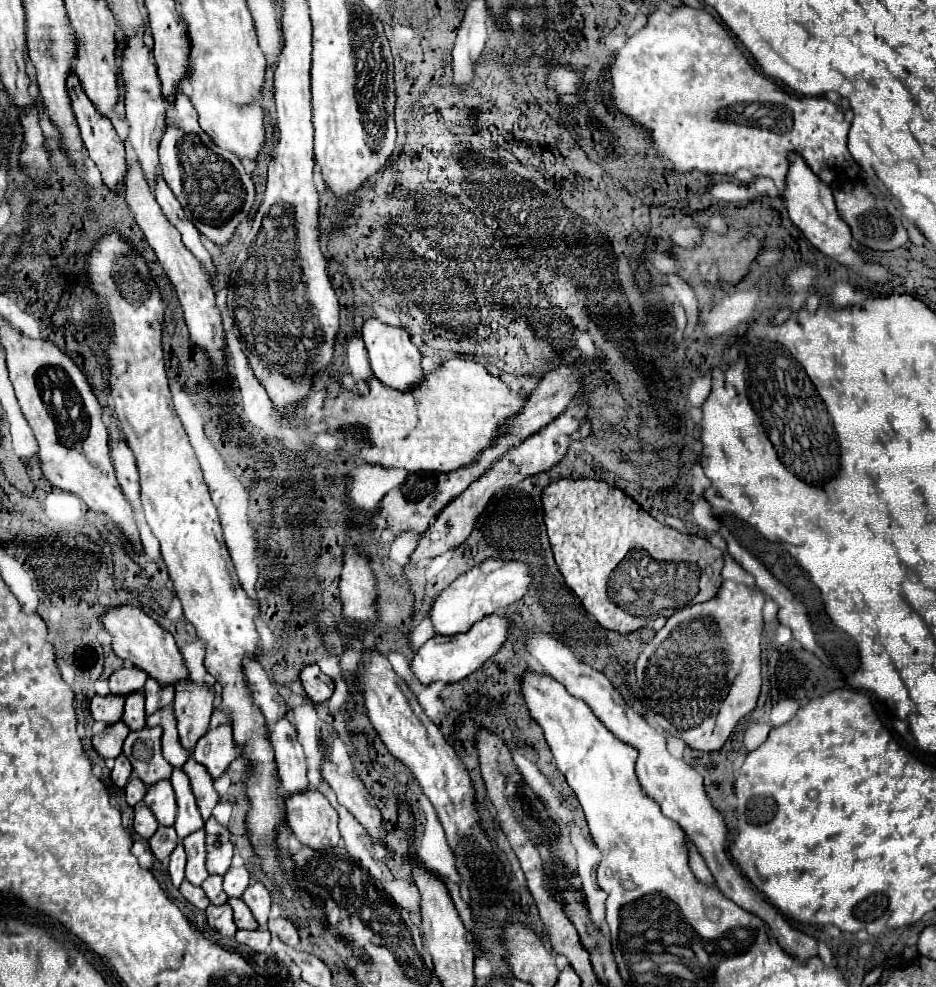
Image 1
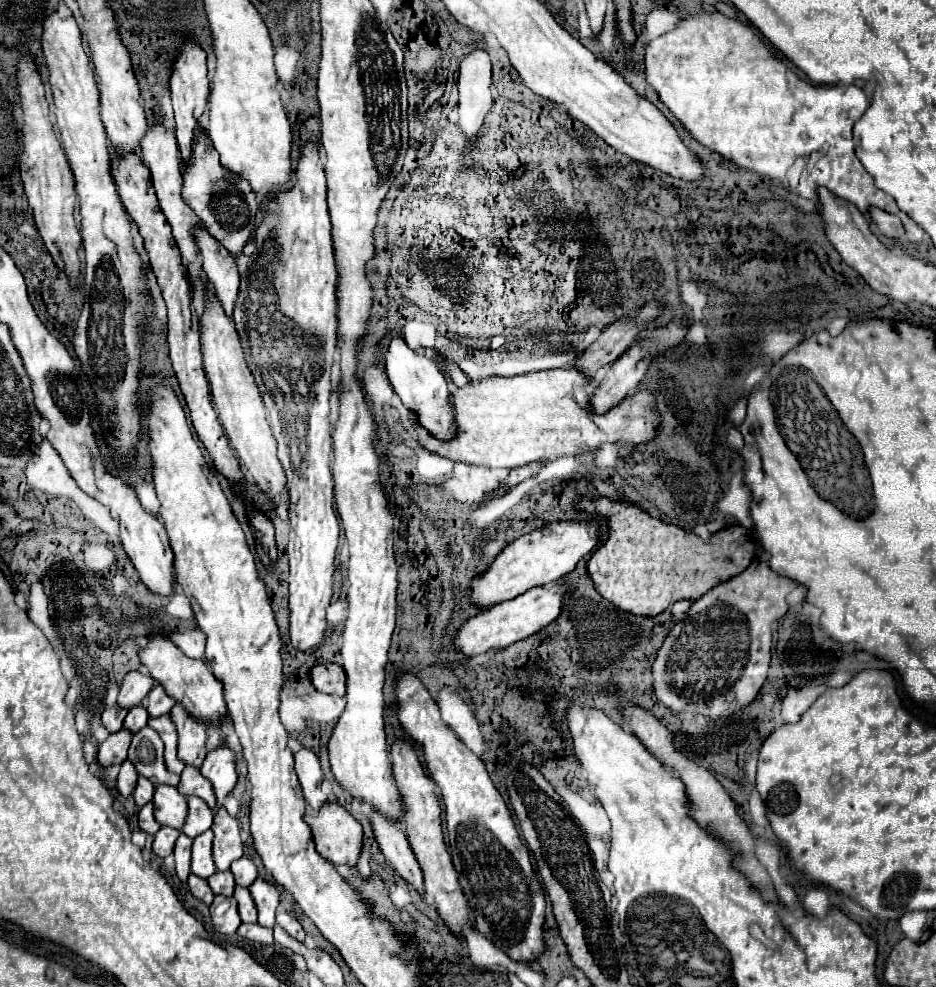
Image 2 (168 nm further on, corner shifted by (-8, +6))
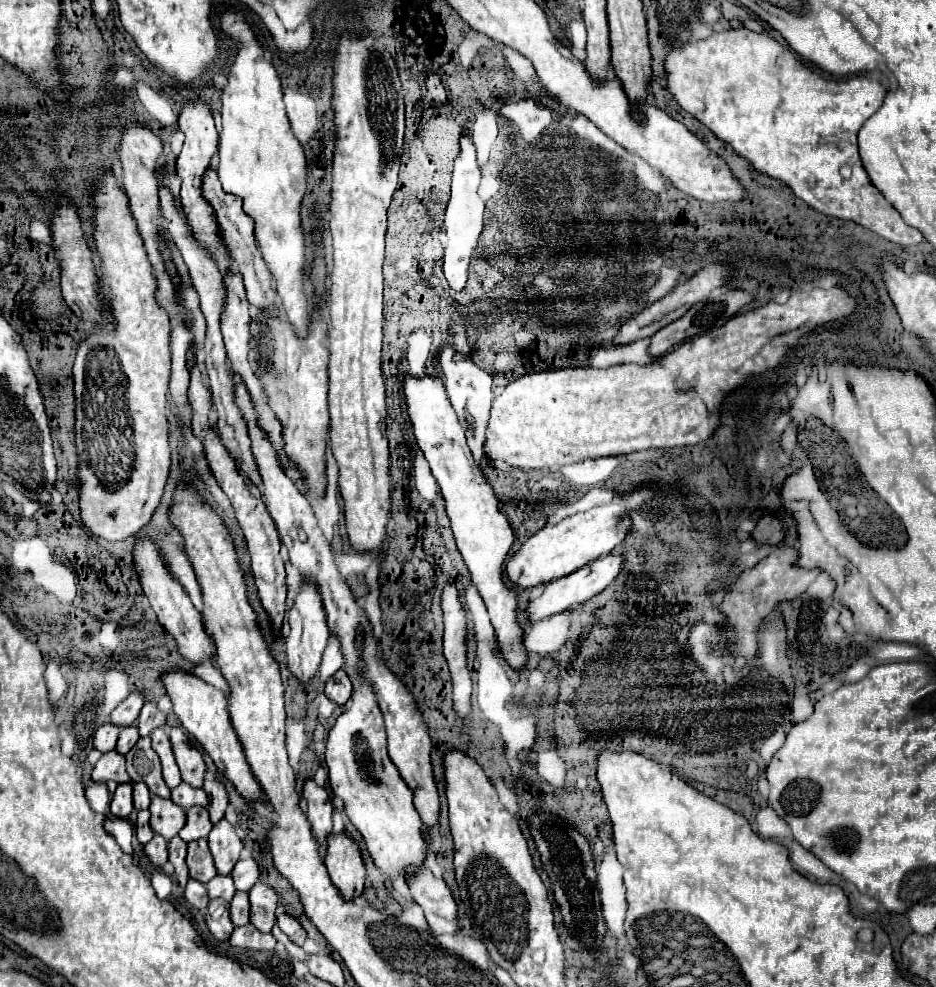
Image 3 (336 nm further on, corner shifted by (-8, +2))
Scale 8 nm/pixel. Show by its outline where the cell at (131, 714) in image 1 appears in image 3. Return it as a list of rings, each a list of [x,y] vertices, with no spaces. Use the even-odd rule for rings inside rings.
[[[135,726],[121,728],[121,730],[119,730],[119,740],[117,740],[115,750],[117,750],[119,754],[127,754],[127,752],[135,746],[135,742],[137,742],[137,740],[139,740],[139,732],[137,732],[137,728],[135,728]]]

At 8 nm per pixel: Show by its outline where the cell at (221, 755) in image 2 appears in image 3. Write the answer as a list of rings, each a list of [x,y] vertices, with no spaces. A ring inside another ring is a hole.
[[[213,780],[213,782],[205,782],[203,784],[203,790],[207,792],[207,796],[209,796],[209,806],[207,806],[207,810],[209,810],[209,820],[213,822],[213,824],[217,824],[221,818],[223,818],[223,814],[225,814],[225,808],[227,808],[227,790],[225,790],[225,786],[221,784],[221,782],[217,782],[217,780]]]

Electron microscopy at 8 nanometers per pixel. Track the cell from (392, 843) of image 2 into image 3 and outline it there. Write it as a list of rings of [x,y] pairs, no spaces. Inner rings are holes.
[[[421,868],[421,876],[409,880],[409,888],[415,902],[423,908],[433,934],[459,934],[457,902],[445,880],[441,882],[431,874],[431,870]]]

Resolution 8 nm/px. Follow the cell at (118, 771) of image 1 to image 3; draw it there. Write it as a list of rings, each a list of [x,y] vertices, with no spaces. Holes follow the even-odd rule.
[[[119,784],[113,800],[111,800],[111,814],[117,818],[129,818],[133,812],[133,798],[131,798],[131,784]]]

